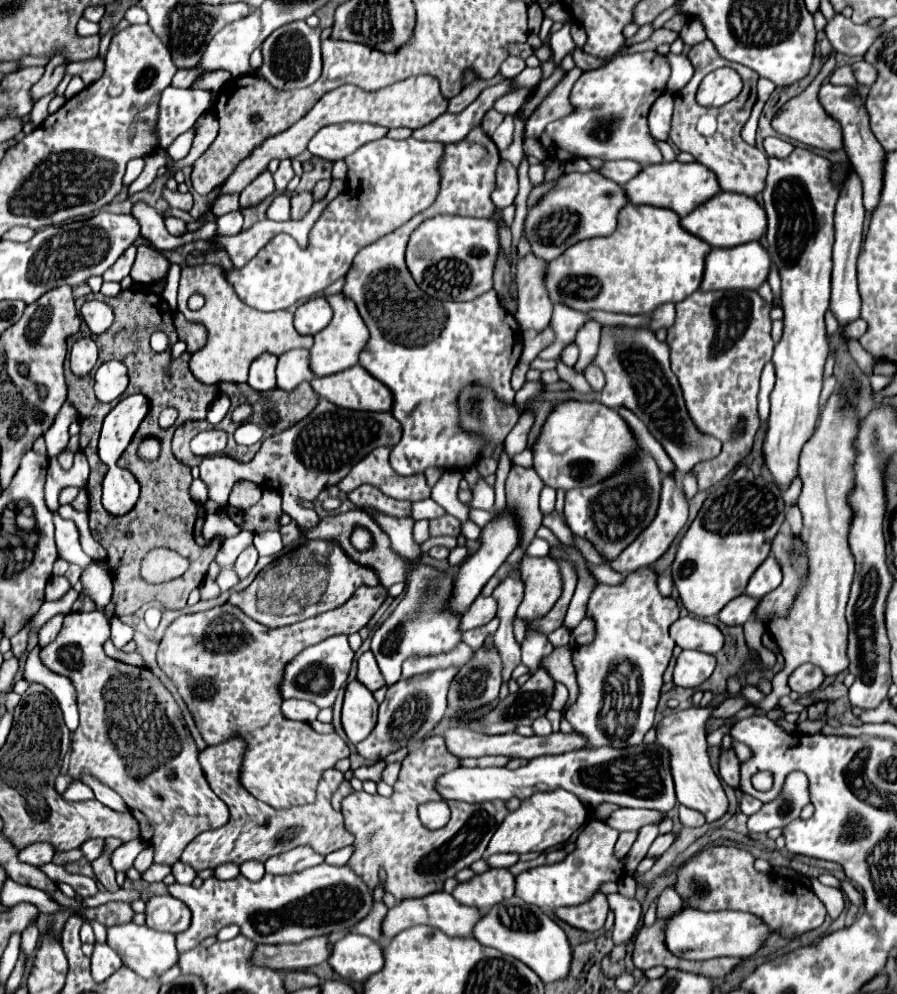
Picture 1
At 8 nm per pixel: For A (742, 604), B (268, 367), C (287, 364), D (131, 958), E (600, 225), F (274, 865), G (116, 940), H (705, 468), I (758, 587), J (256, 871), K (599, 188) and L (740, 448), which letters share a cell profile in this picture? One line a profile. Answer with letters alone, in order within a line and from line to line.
A
B
C
D G
E K
F
H L
I
J

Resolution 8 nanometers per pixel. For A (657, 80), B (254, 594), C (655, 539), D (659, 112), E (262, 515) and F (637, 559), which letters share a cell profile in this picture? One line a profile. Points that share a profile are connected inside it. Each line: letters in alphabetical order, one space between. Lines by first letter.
A
B
C F
D
E

